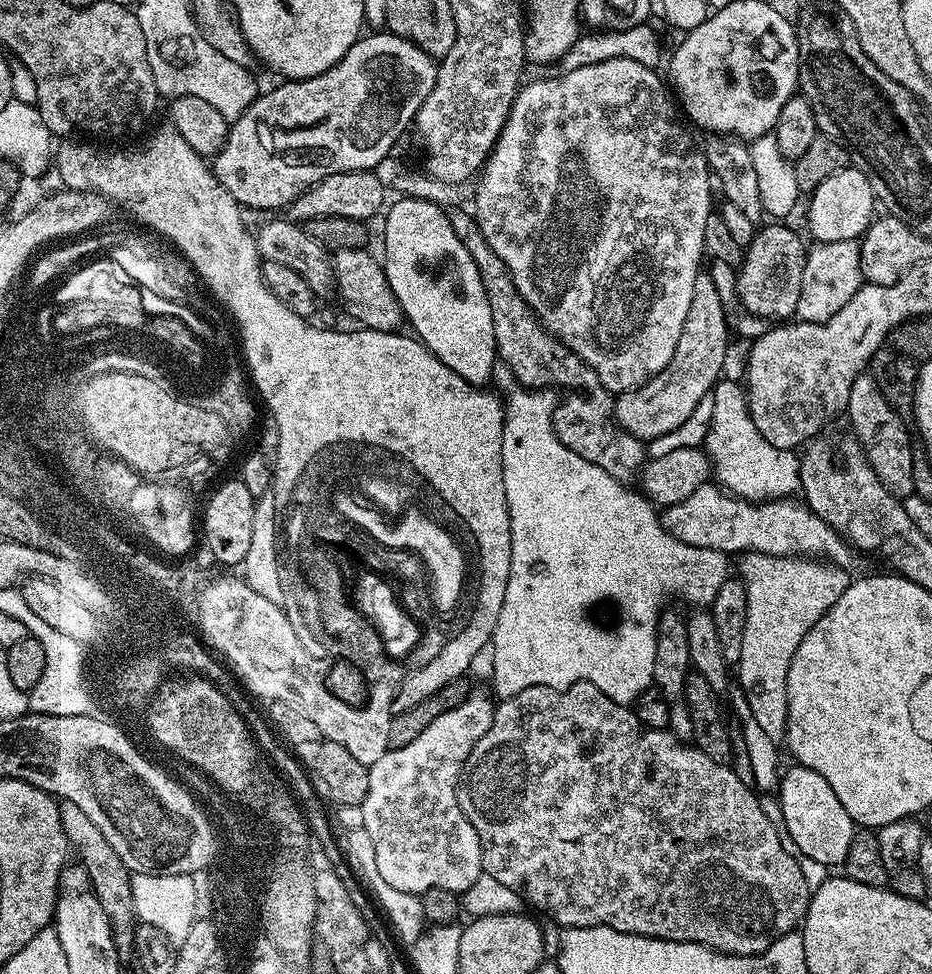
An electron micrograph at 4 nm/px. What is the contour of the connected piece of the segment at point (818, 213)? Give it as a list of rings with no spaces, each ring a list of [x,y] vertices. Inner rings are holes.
[[[849,166],[826,178],[826,181],[811,193],[809,200],[806,220],[811,239],[817,243],[829,244],[859,239],[874,219],[876,197],[869,179],[859,168]]]

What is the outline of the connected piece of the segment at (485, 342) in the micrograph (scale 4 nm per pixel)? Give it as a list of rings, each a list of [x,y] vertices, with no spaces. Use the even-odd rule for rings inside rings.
[[[405,195],[405,200],[396,200],[387,205],[384,216],[384,256],[382,255],[382,263],[384,273],[386,274],[386,282],[390,286],[390,290],[394,294],[394,298],[398,298],[400,309],[404,311],[407,323],[412,323],[411,331],[414,333],[420,343],[426,345],[435,356],[446,366],[450,366],[450,370],[454,370],[454,374],[458,374],[462,378],[466,378],[466,382],[477,386],[484,386],[492,379],[492,368],[498,362],[496,354],[496,339],[494,338],[494,318],[490,314],[490,298],[486,294],[486,286],[482,282],[482,274],[478,270],[478,266],[474,266],[474,258],[470,254],[470,250],[466,250],[466,246],[458,238],[458,234],[452,225],[452,217],[445,211],[441,205],[434,203],[432,200],[426,200],[423,196]]]

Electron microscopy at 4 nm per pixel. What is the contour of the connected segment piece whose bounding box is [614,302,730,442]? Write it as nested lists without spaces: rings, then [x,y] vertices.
[[[700,302],[690,304],[690,314],[686,314],[686,326],[682,326],[682,334],[678,338],[678,346],[674,346],[674,358],[663,368],[657,376],[636,388],[632,392],[622,392],[614,400],[614,420],[621,432],[634,434],[645,442],[661,438],[662,434],[667,434],[670,430],[677,429],[678,426],[690,417],[694,408],[701,401],[703,396],[709,395],[716,387],[717,380],[721,379],[724,368],[724,359],[728,356],[728,334],[730,334],[730,324],[702,324],[702,314],[700,314]]]

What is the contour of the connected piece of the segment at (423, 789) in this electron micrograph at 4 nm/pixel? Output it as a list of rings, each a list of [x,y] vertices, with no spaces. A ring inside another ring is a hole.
[[[469,691],[461,704],[434,718],[434,722],[430,722],[430,726],[426,726],[418,738],[402,748],[389,749],[368,769],[366,798],[359,805],[358,813],[364,819],[364,832],[370,834],[370,842],[374,842],[374,862],[378,862],[378,871],[385,882],[394,886],[394,890],[419,894],[431,888],[441,888],[461,894],[469,890],[484,871],[480,839],[458,806],[456,786],[460,783],[464,764],[474,746],[478,746],[478,738],[482,738],[482,734],[486,734],[494,722],[496,704],[493,697],[485,692]]]

